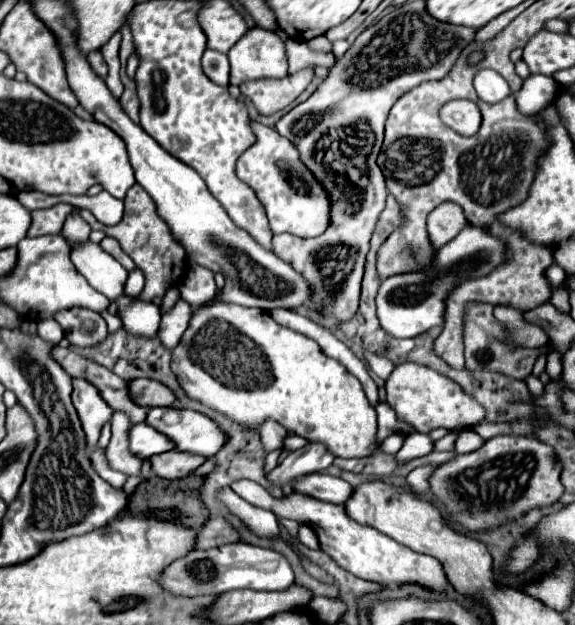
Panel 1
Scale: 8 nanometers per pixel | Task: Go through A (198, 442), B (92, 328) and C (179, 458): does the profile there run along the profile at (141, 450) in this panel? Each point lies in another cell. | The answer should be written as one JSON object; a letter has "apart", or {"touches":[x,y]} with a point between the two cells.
{"A":{"touches":[160,433]},"B":"apart","C":{"touches":[160,453]}}

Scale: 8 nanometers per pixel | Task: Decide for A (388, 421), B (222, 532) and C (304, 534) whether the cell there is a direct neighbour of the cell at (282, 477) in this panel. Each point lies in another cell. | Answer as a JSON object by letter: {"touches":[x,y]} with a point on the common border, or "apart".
{"A":"apart","B":"apart","C":"apart"}

